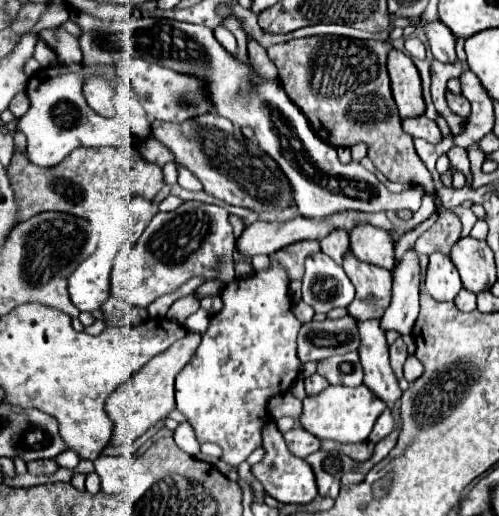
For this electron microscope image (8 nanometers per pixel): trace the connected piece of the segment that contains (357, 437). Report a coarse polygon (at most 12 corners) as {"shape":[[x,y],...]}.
{"shape":[[363,384],[303,400],[319,440],[367,440],[385,404]]}

